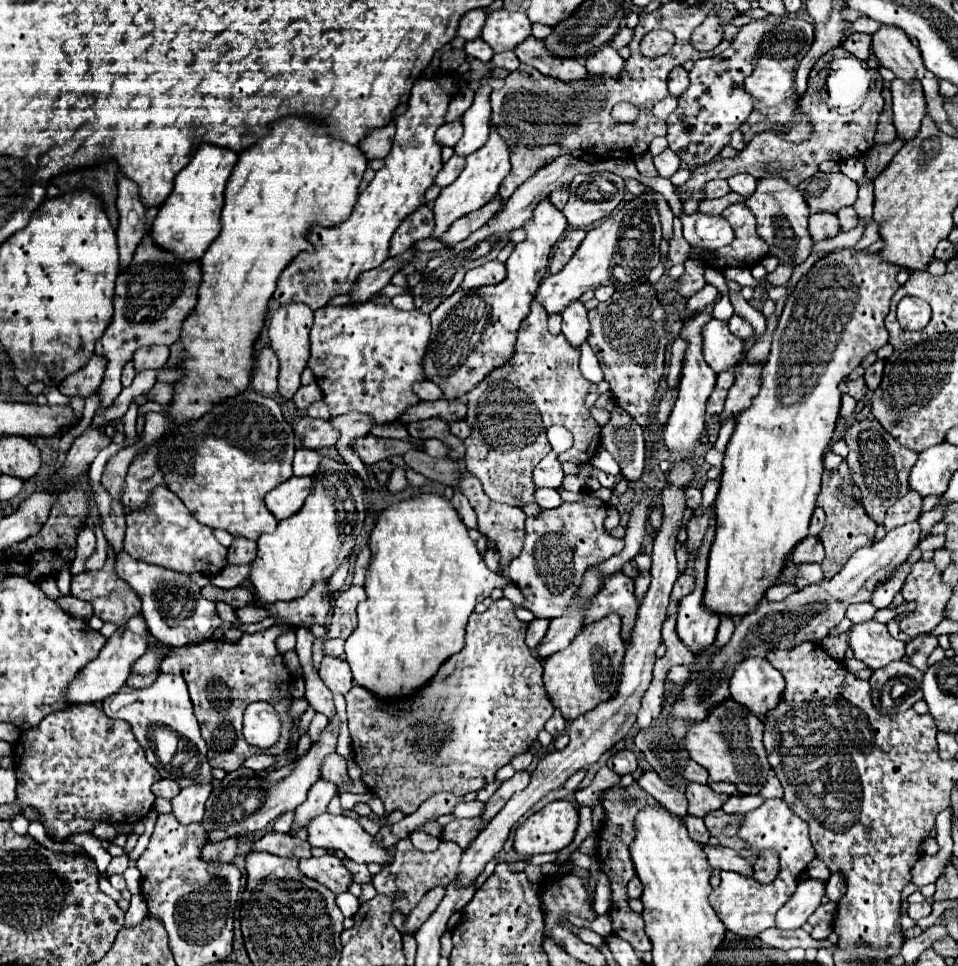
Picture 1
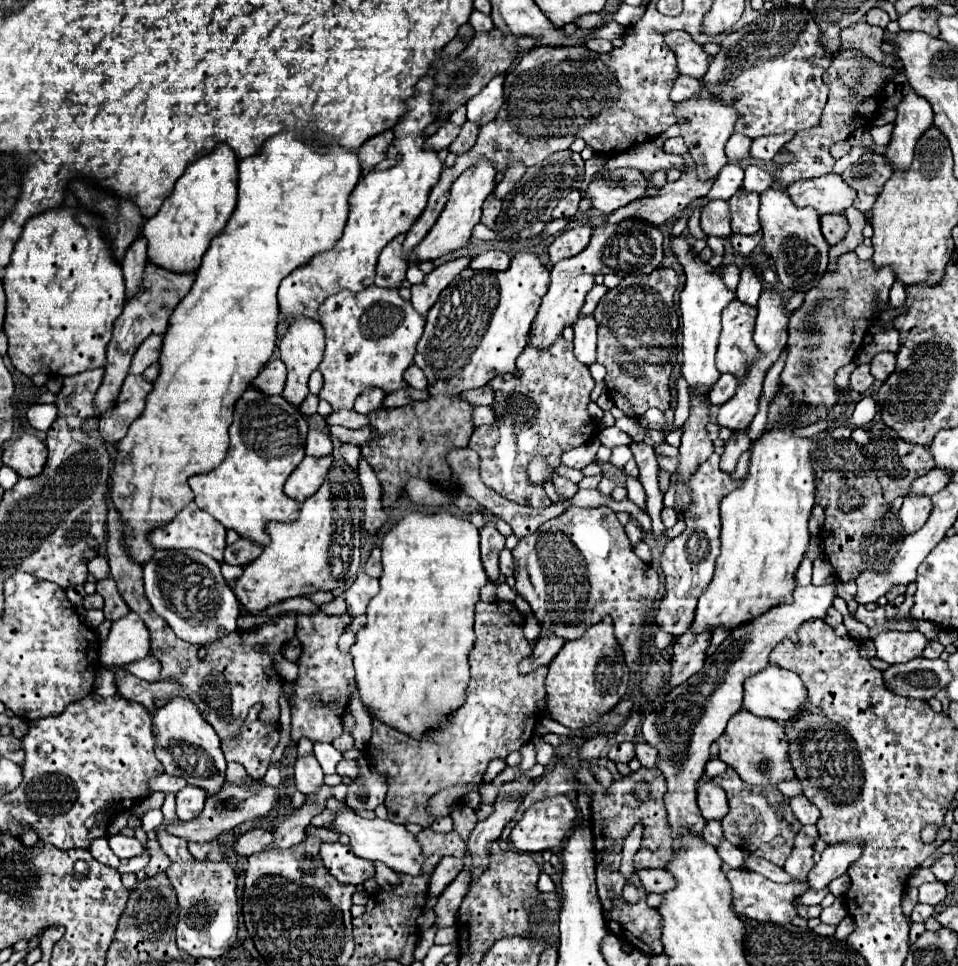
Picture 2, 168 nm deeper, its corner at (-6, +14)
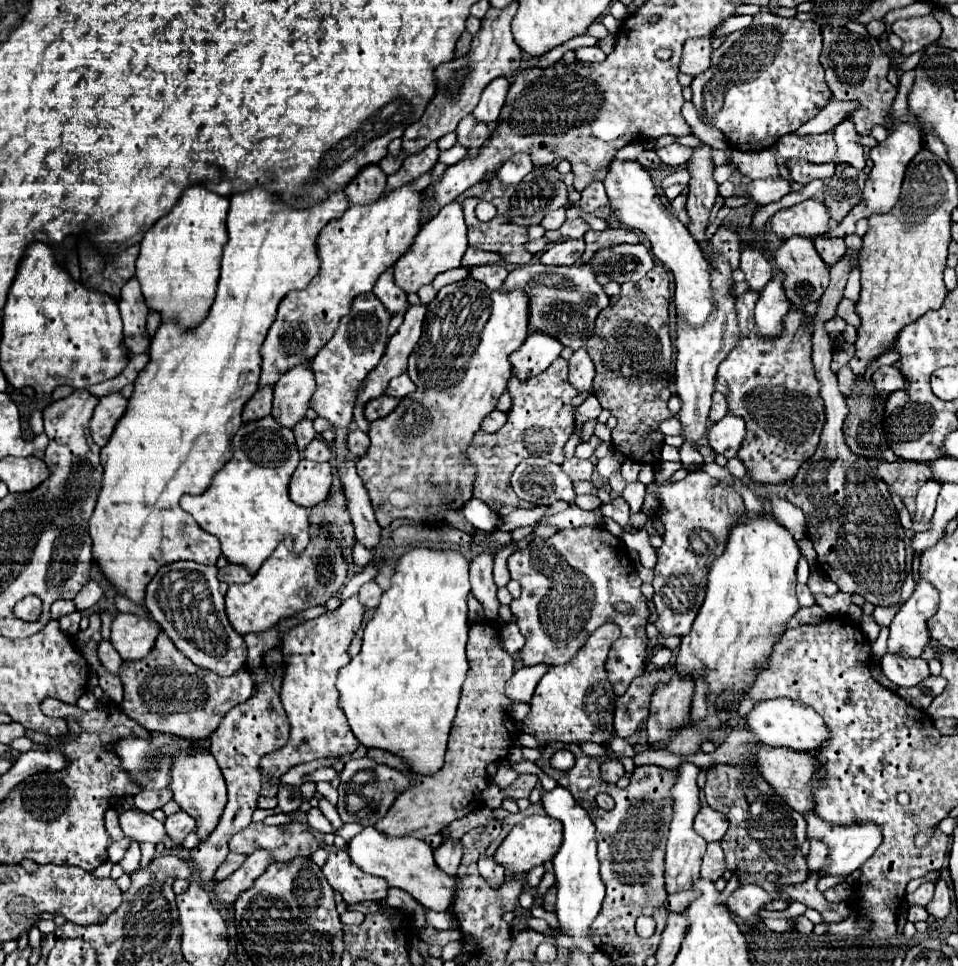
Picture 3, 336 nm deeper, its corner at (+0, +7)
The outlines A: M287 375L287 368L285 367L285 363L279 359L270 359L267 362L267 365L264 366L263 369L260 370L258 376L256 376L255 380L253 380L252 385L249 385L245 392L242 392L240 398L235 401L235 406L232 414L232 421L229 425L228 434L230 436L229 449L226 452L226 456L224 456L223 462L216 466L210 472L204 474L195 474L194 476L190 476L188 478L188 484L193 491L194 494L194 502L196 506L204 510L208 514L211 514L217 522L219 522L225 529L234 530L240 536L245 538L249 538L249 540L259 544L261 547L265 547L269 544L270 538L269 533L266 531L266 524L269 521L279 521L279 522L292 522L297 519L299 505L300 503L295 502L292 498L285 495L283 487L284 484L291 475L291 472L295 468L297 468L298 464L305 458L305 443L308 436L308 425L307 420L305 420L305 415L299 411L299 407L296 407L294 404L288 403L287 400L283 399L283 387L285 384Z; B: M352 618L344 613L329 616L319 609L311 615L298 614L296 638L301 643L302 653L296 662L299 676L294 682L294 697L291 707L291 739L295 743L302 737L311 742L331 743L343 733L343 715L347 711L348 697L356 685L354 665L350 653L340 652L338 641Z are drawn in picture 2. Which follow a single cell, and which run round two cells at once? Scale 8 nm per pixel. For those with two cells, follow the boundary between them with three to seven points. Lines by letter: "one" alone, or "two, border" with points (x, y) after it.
A: two, border (252, 386), (268, 394), (281, 395)
B: one

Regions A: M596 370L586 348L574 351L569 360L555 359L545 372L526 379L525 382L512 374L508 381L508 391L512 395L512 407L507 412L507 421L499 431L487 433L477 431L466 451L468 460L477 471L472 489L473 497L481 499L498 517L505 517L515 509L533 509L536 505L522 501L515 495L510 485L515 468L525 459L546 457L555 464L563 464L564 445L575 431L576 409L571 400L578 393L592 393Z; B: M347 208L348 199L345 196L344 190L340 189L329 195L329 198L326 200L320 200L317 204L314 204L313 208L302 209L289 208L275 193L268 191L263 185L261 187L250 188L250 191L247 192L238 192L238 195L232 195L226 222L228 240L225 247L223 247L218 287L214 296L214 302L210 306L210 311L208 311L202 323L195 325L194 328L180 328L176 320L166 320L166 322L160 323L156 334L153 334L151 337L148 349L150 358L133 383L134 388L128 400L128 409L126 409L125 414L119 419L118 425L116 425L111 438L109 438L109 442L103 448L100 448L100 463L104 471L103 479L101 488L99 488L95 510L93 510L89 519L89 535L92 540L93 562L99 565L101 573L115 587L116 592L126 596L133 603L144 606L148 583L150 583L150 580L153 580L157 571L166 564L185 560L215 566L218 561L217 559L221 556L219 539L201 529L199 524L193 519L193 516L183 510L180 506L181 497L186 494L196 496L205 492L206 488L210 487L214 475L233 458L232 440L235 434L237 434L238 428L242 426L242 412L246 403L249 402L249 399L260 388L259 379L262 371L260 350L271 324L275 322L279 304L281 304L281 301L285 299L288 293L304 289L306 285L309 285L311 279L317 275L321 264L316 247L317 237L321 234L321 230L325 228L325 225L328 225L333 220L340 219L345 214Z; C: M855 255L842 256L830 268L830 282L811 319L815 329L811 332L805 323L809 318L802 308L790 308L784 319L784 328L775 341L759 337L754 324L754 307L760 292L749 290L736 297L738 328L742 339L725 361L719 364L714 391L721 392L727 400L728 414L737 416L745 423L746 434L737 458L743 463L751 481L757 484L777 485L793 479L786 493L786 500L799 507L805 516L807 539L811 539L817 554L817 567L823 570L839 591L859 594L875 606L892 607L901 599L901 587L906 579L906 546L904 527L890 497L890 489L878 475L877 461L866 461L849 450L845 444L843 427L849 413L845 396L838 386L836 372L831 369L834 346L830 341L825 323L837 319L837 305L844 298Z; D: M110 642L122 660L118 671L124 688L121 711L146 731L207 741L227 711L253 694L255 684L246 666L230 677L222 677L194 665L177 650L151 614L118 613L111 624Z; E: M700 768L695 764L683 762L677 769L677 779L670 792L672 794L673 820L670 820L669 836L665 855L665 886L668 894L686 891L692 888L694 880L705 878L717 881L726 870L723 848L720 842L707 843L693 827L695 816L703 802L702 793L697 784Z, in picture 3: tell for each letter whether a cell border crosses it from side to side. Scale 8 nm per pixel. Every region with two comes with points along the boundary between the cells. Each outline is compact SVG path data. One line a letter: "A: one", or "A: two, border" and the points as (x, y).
A: two, border (568, 360), (567, 379), (578, 392)
B: one
C: two, border (812, 332), (811, 362), (820, 384), (825, 421), (816, 448), (793, 478)
D: two, border (162, 632), (156, 637), (154, 645), (144, 656), (137, 659), (122, 660)
E: two, border (708, 843), (701, 859), (700, 877)

